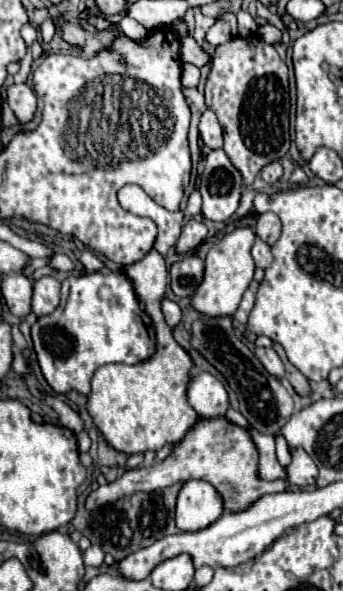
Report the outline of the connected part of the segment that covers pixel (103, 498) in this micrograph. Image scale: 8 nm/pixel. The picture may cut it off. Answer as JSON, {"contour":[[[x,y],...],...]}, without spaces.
{"contour":[[[199,419],[195,427],[181,439],[181,443],[173,449],[173,453],[151,467],[137,467],[137,469],[127,469],[121,477],[117,477],[111,483],[101,485],[99,489],[91,491],[85,501],[85,509],[93,511],[105,503],[115,503],[117,499],[123,499],[127,495],[133,495],[137,491],[155,491],[155,489],[165,489],[173,483],[185,483],[189,479],[203,479],[211,483],[223,497],[225,509],[227,511],[243,511],[247,509],[257,497],[265,493],[277,493],[285,491],[287,485],[299,485],[307,487],[313,485],[317,479],[317,465],[313,459],[303,451],[303,449],[291,449],[293,461],[285,469],[287,479],[277,479],[277,481],[263,481],[257,477],[257,447],[251,441],[251,435],[247,429],[237,427],[229,423],[227,419],[211,419],[203,421]]]}

